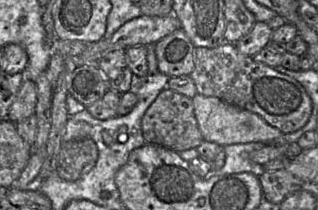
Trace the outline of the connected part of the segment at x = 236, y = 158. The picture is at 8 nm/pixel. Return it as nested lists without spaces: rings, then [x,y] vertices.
[[[262,142],[229,144],[224,146],[225,163],[222,168],[212,171],[211,175],[223,176],[238,173],[252,173],[258,178],[265,172],[262,165],[250,160],[249,154],[261,149],[266,144]]]

